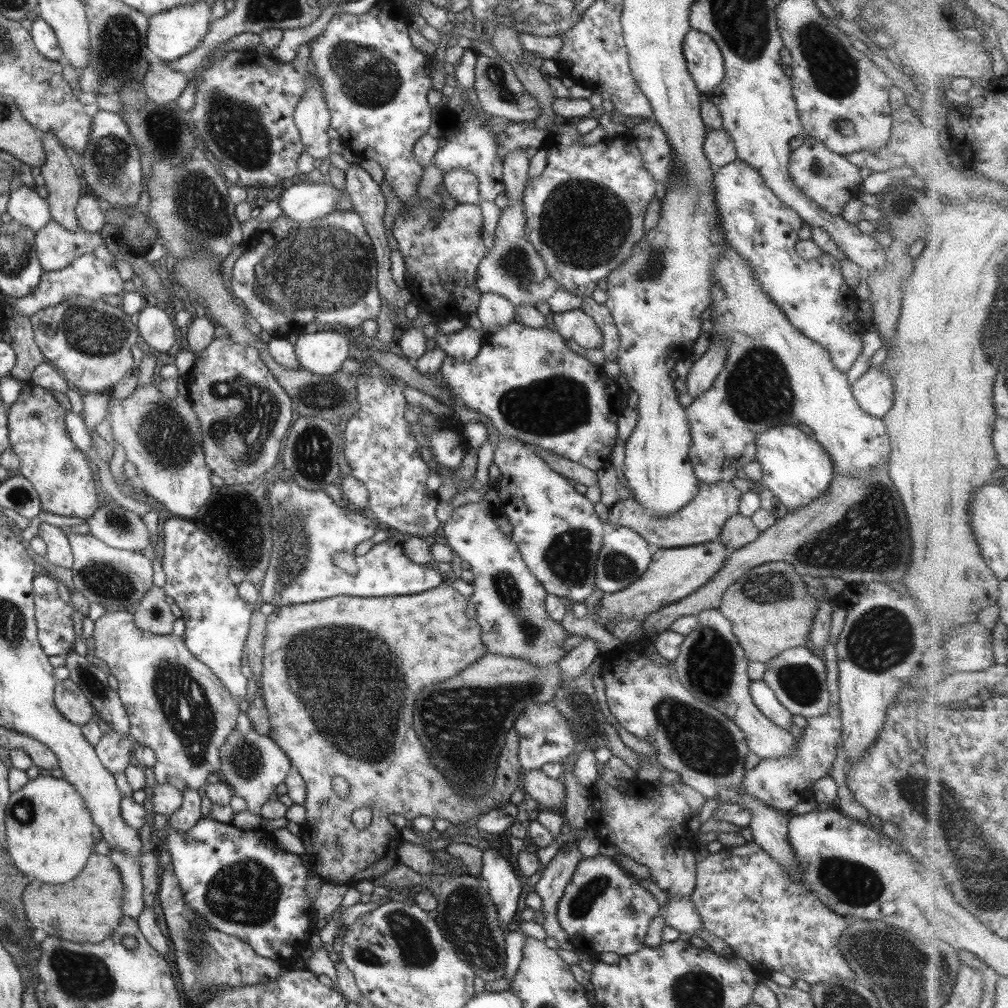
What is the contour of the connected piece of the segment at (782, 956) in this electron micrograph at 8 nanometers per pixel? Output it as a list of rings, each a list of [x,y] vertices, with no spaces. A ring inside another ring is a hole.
[[[746,842],[738,847],[721,848],[718,852],[708,853],[695,864],[694,889],[689,898],[700,916],[702,927],[709,934],[724,940],[734,954],[757,969],[762,978],[768,978],[769,973],[775,971],[786,974],[791,980],[803,980],[809,985],[833,977],[858,982],[838,949],[838,936],[842,935],[846,920],[817,900],[805,884],[792,881],[775,861],[754,842]]]

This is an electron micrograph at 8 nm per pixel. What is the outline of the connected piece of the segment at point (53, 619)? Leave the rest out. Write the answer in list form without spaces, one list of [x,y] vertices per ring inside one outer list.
[[[44,574],[35,576],[35,620],[41,651],[47,656],[66,655],[76,640],[71,608],[57,594],[57,586]]]

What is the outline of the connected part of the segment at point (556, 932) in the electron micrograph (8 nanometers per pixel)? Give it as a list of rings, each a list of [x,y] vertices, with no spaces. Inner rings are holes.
[[[576,840],[561,845],[533,888],[535,894],[542,900],[541,912],[544,919],[541,926],[546,935],[556,940],[558,947],[563,950],[573,951],[575,948],[567,933],[559,926],[556,919],[556,904],[581,860]]]

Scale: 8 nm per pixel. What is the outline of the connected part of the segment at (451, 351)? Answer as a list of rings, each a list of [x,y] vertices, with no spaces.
[[[464,326],[449,334],[442,333],[437,328],[431,345],[438,346],[447,356],[454,356],[457,360],[469,362],[477,356],[484,337],[485,335],[480,329],[473,329],[469,326]]]

